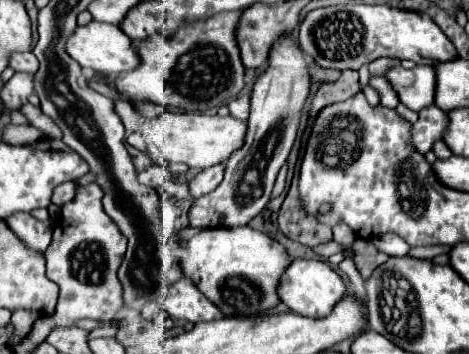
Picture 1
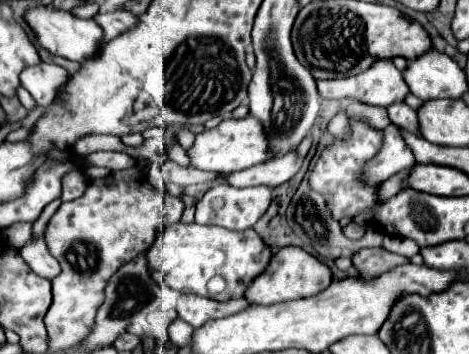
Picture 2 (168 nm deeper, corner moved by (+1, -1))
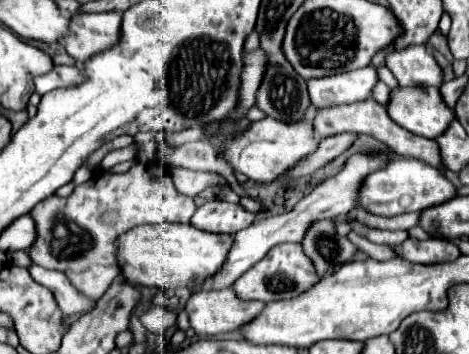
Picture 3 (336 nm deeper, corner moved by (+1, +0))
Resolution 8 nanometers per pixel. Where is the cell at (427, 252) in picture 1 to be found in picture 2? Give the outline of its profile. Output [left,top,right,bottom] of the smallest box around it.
[352,247,406,277]

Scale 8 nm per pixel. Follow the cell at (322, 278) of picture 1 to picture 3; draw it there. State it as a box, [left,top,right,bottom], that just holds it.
[234,244,320,302]

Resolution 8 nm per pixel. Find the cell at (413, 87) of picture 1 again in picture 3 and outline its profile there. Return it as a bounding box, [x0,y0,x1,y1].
[308,66,378,108]

